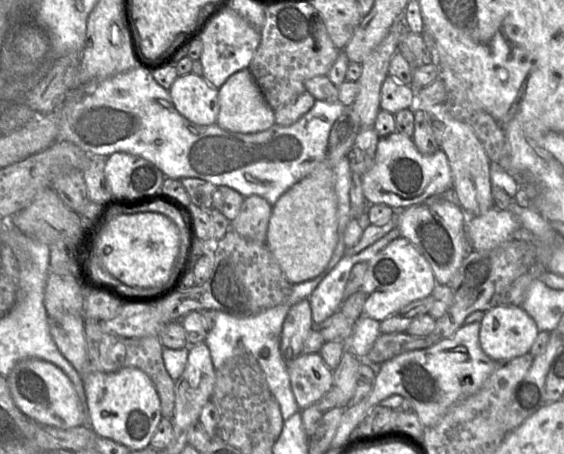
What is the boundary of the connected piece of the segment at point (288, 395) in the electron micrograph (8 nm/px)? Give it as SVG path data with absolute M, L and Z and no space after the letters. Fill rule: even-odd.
M346 230L343 231L343 235L338 235L337 246L327 267L316 278L293 285L290 295L282 304L267 309L255 316L241 318L222 311L215 311L214 326L208 331L204 342L209 348L215 372L235 354L235 350L238 345L242 345L247 351L249 351L256 358L263 370L271 395L279 403L284 421L289 419L296 412L300 411L300 408L292 391L287 364L280 352L280 335L283 323L290 308L304 299L309 299L311 293L316 289L323 278L345 256L345 251L347 249L344 243L345 231Z

